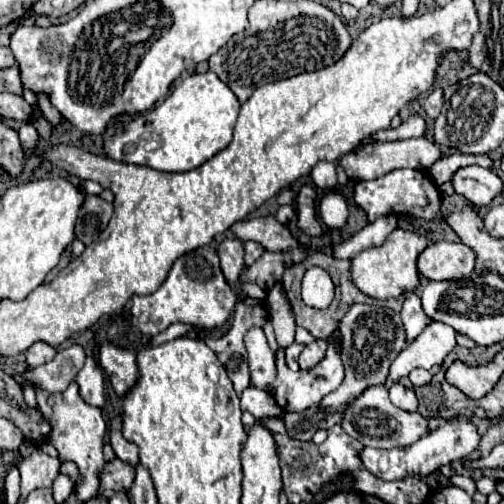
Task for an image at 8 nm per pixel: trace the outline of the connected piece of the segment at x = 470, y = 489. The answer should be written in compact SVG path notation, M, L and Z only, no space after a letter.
M452 477L450 481L452 481L452 485L464 489L468 495L474 495L476 493L476 483L470 477Z

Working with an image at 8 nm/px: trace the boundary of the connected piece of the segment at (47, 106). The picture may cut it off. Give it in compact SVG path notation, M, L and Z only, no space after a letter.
M38 95L38 103L40 103L40 109L42 109L44 119L46 119L50 125L58 125L58 123L62 121L62 115L52 107L52 103L48 101L46 95Z

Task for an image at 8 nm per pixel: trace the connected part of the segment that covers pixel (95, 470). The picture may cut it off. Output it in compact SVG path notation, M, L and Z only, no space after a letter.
M72 381L70 387L62 393L36 393L38 397L38 409L42 413L42 417L46 421L52 421L52 437L50 443L56 447L58 451L58 459L64 461L72 461L78 471L80 471L80 479L74 485L74 495L86 503L88 499L96 497L98 491L98 475L102 471L104 465L104 455L102 455L102 443L104 443L104 431L106 431L106 423L102 419L102 411L98 407L88 405L80 393L78 393L78 383Z

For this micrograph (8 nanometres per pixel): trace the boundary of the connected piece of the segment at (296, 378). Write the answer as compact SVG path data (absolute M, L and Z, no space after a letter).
M284 349L276 351L278 377L272 391L274 401L280 409L286 411L304 411L312 405L318 405L322 397L332 393L344 379L344 367L338 355L334 367L312 367L308 371L290 371L284 361Z

